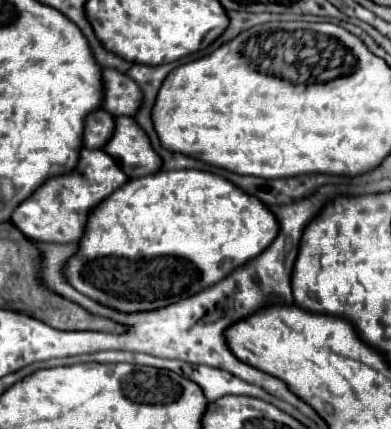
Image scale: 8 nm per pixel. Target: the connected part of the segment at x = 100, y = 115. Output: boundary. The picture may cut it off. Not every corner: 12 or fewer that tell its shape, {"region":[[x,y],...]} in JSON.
{"region":[[97,110],[87,118],[83,144],[103,150],[113,138],[115,116]]}

